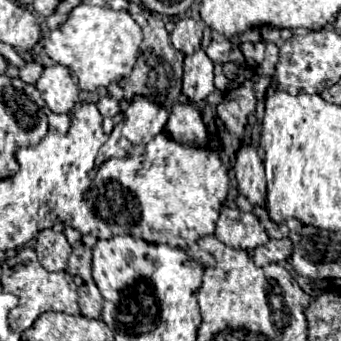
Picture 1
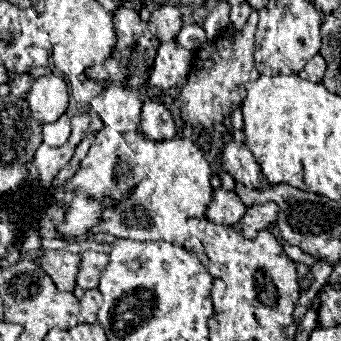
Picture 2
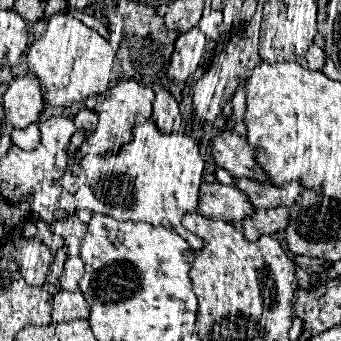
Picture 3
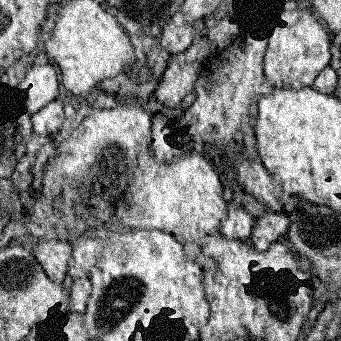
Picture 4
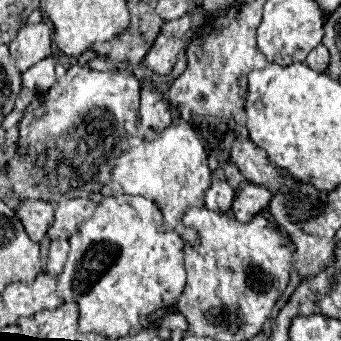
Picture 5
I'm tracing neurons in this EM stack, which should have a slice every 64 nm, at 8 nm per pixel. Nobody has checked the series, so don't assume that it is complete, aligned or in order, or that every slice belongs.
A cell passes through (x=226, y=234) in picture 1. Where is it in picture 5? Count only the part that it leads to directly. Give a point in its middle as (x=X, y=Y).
(x=219, y=199)

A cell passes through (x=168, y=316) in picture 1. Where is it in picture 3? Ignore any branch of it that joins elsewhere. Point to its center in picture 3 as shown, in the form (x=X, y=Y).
(x=133, y=281)

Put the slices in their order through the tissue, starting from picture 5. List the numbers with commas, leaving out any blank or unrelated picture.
5, 4, 2, 3, 1

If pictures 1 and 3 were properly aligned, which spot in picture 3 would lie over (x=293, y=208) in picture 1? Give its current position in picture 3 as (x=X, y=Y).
(x=294, y=171)

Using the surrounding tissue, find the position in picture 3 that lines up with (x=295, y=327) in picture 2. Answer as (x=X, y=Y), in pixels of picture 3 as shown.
(x=294, y=332)

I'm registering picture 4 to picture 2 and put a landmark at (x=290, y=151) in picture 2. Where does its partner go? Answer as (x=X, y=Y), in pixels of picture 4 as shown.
(x=301, y=164)

